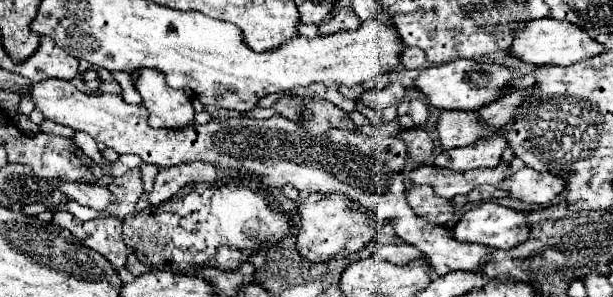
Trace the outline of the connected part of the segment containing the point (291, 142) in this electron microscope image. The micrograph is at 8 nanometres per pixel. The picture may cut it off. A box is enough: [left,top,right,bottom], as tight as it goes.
[17,79,491,275]

